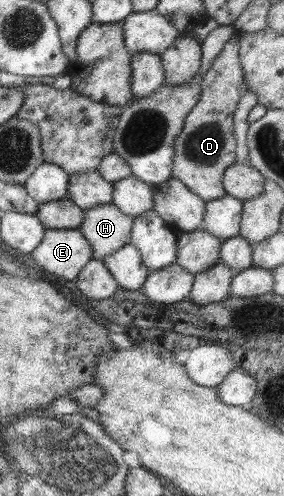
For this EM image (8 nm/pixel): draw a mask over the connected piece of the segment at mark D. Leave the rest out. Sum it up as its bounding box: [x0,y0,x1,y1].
[171,33,247,202]

